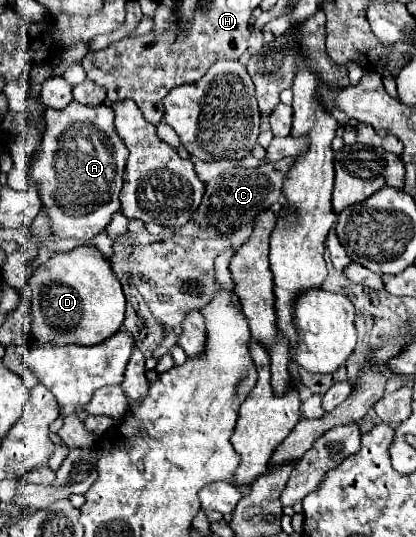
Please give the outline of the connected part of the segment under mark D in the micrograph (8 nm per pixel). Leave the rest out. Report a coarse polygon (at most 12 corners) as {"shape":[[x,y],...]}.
{"shape":[[91,245],[57,253],[31,279],[31,335],[99,345],[125,295]]}

